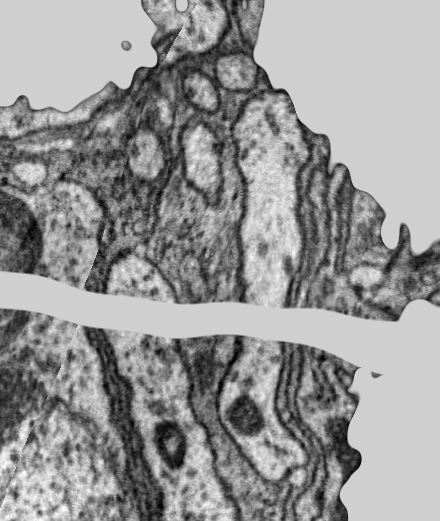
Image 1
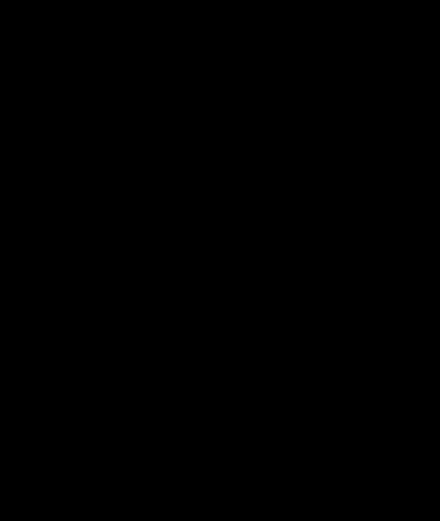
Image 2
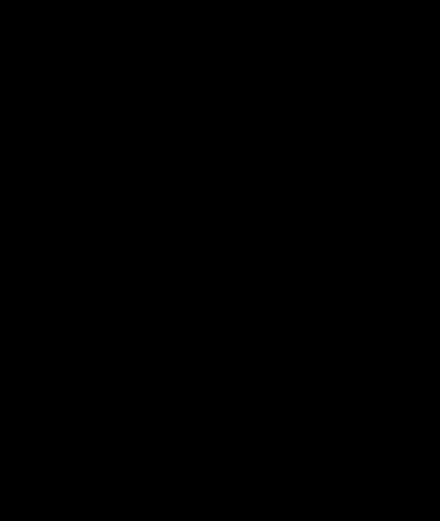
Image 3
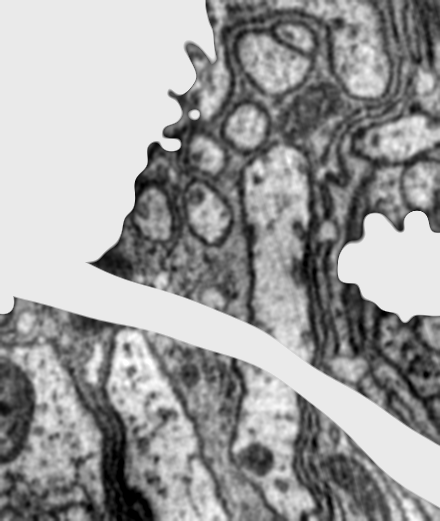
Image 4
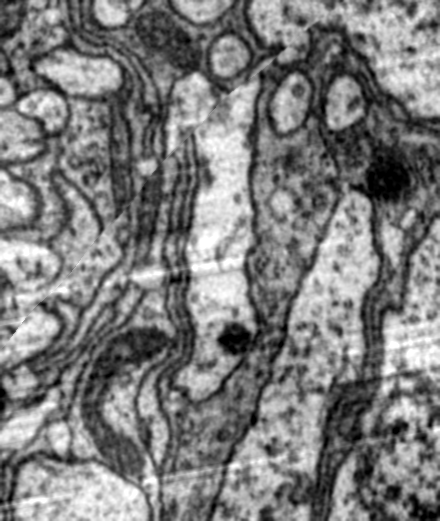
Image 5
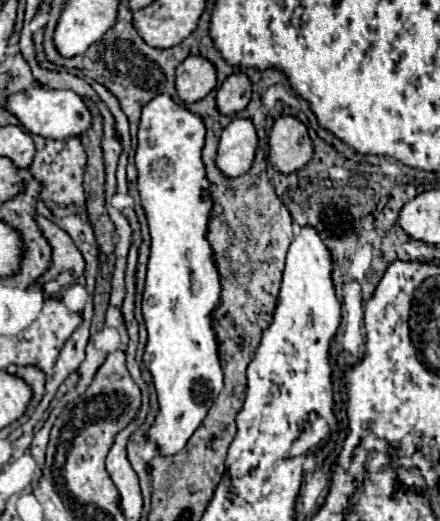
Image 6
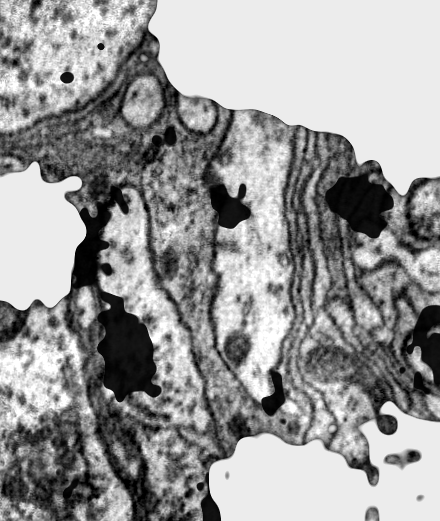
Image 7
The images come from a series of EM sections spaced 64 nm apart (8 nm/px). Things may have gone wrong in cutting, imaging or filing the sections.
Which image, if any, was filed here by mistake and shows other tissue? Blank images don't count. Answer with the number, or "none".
none

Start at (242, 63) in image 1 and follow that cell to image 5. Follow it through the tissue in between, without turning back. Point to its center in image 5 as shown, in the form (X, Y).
(229, 56)

